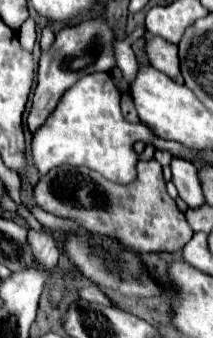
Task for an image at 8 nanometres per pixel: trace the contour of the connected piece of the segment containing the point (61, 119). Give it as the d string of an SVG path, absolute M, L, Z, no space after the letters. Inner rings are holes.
M96 72L80 78L70 90L64 92L54 112L46 118L46 122L34 132L32 138L32 160L40 174L48 174L48 170L70 164L70 166L88 166L90 170L100 172L104 178L130 184L136 180L136 162L138 154L134 152L134 142L154 142L158 148L170 150L176 156L192 158L196 152L184 150L176 142L166 142L154 136L144 124L128 122L122 116L120 108L120 90L116 88L110 72Z

